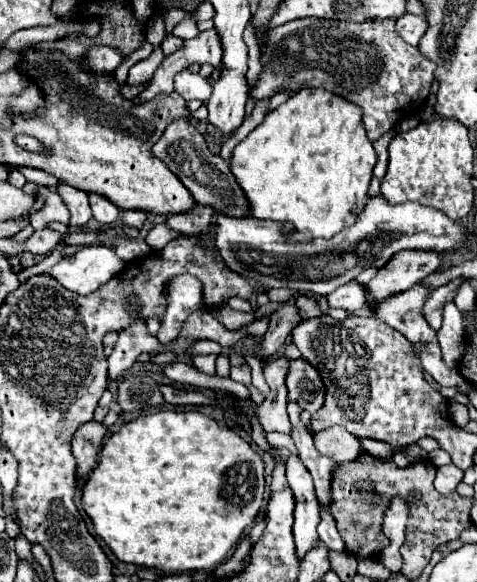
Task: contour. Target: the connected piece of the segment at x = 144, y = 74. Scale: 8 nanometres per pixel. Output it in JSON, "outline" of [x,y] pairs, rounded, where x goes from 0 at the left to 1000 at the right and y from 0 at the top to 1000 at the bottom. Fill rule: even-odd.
{"outline":[[[329,79],[321,86],[321,93],[296,107],[287,107],[275,120],[270,120],[270,131],[266,131],[266,148],[296,148],[300,141],[317,137],[317,127],[329,120],[329,113],[342,107],[342,86]]]}

